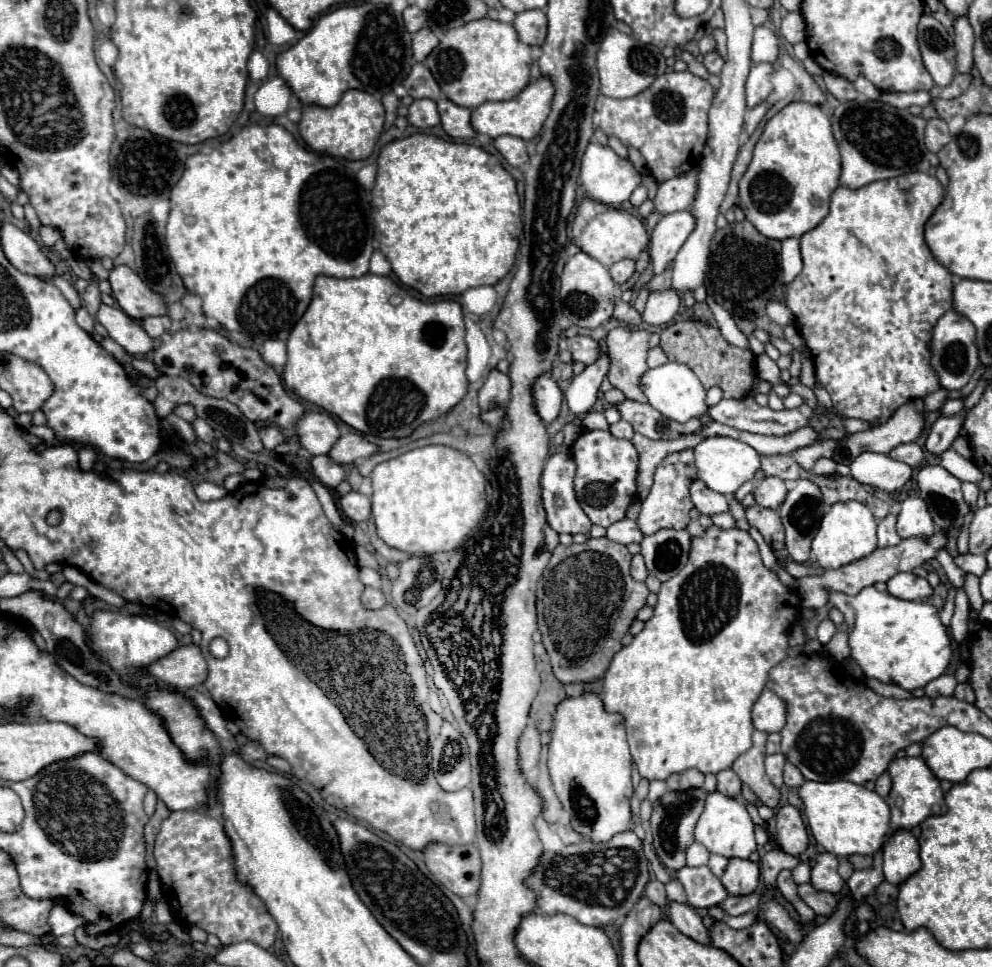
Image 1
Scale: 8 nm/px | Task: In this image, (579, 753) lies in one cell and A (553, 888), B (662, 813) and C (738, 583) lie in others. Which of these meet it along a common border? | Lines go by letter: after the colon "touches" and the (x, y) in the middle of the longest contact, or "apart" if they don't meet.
A: touches (606, 840)
B: apart
C: touches (624, 727)

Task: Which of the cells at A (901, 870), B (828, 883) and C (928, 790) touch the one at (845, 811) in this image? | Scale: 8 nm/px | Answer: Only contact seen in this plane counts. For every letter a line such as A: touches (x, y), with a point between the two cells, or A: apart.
A: touches (886, 838)
B: touches (832, 853)
C: touches (890, 812)

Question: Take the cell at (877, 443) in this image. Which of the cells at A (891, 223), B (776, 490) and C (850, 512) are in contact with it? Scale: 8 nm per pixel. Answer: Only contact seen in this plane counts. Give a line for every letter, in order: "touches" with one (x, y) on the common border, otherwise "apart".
A: touches (896, 410)
B: apart
C: apart

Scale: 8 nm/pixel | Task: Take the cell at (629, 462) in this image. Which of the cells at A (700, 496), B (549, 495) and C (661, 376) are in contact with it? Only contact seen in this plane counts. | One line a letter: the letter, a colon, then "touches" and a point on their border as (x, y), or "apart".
A: apart
B: touches (574, 490)
C: apart

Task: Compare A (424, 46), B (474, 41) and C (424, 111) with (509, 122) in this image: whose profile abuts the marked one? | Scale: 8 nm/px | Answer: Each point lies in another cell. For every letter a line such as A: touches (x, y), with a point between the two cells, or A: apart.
A: apart
B: touches (503, 100)
C: apart

